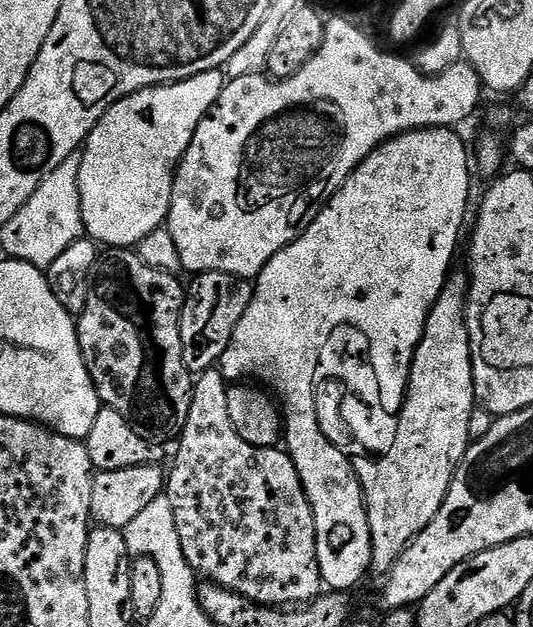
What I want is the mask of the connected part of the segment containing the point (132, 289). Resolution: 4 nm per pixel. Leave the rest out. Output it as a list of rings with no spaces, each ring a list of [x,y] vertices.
[[[116,247],[99,258],[96,262],[94,276],[92,279],[92,290],[88,296],[88,302],[84,308],[84,312],[79,314],[77,324],[78,343],[81,344],[82,355],[85,359],[85,365],[88,368],[89,375],[92,377],[93,383],[96,385],[97,394],[100,396],[101,402],[107,408],[118,411],[126,420],[134,426],[138,431],[138,435],[142,435],[142,439],[153,443],[165,443],[164,441],[175,442],[179,438],[180,432],[186,427],[186,419],[190,415],[190,403],[192,402],[192,386],[194,384],[193,374],[189,373],[186,363],[182,359],[182,331],[180,330],[180,320],[182,319],[182,311],[184,310],[184,302],[186,300],[186,289],[180,286],[180,277],[174,273],[166,271],[158,271],[154,267],[146,267],[146,263],[142,263],[139,252],[133,251],[128,247]]]

